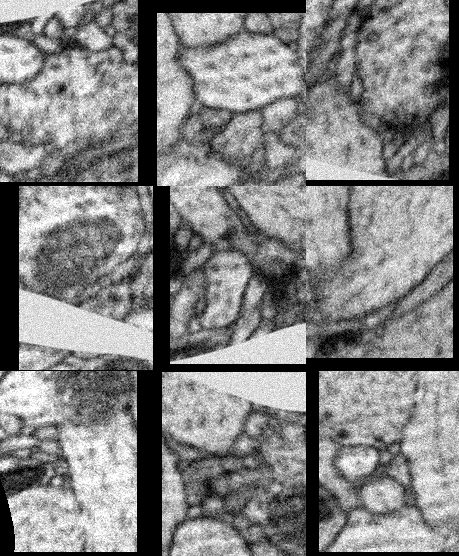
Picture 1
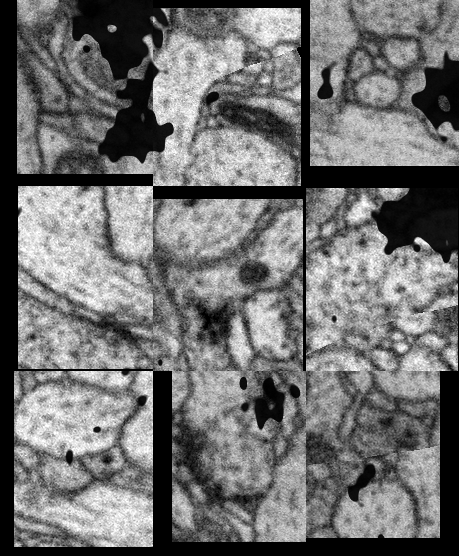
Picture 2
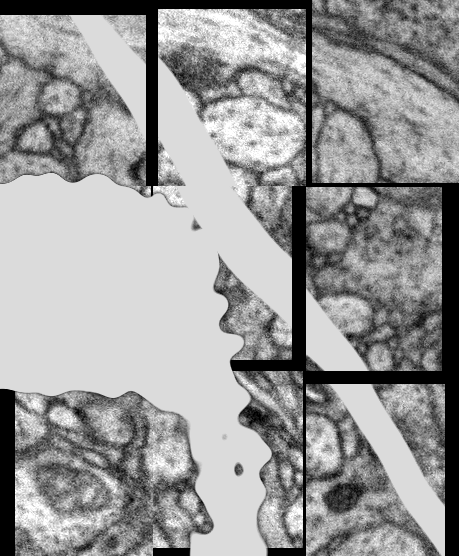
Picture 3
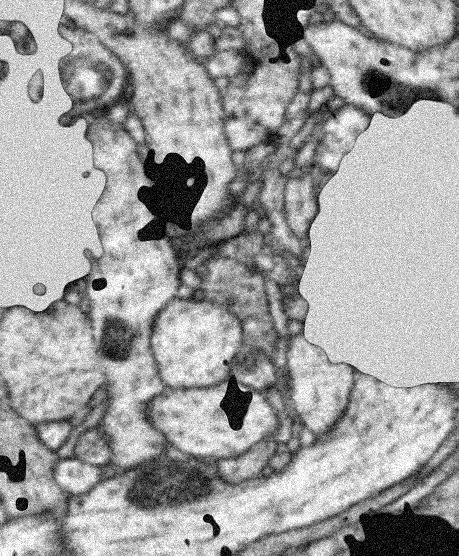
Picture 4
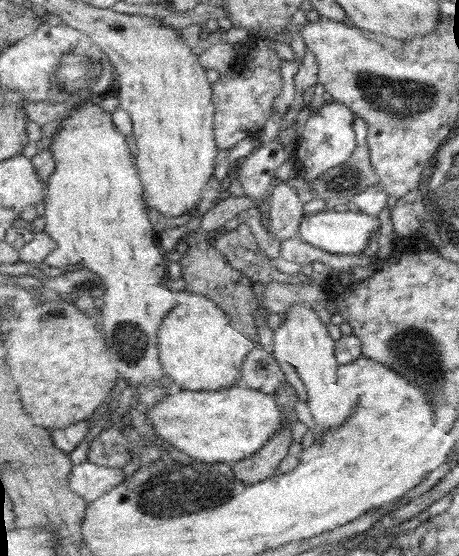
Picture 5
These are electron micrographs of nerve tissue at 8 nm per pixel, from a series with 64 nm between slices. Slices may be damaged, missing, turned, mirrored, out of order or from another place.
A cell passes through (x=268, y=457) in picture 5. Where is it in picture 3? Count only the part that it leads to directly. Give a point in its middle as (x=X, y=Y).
(x=259, y=84)

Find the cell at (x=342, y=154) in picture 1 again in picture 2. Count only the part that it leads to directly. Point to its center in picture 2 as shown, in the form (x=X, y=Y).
(x=300, y=534)

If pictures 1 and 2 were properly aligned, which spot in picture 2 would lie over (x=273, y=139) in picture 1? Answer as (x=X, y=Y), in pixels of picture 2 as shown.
(x=32, y=485)

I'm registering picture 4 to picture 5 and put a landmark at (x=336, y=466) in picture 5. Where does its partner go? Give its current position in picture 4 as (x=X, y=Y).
(x=323, y=461)

